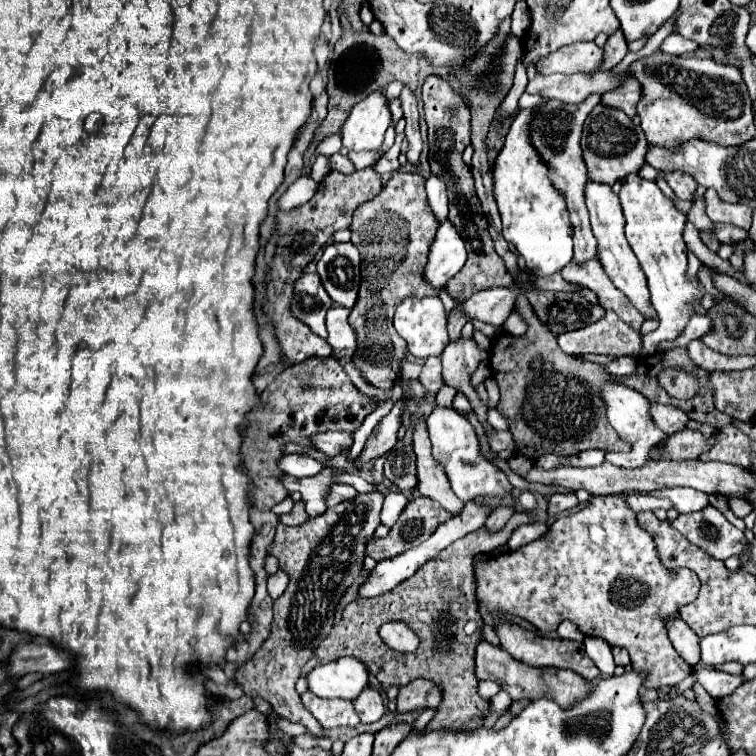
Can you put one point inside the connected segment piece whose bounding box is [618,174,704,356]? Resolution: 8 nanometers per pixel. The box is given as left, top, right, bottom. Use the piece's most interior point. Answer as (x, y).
(654, 227)

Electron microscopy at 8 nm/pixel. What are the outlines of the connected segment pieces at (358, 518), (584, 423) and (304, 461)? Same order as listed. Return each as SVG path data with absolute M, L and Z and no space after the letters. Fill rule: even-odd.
M382 492L356 494L354 500L340 502L328 508L316 518L308 518L298 526L278 524L274 542L268 554L278 558L280 570L290 578L286 592L274 600L274 620L266 642L256 654L236 668L236 682L246 696L260 696L268 700L276 714L290 722L304 724L308 734L322 738L322 726L304 708L294 684L302 666L312 658L316 646L328 636L334 624L334 608L344 590L362 572L366 544L380 524L380 506L384 502Z
M526 296L518 298L516 312L524 316L528 332L524 336L498 336L492 342L490 358L492 376L500 386L500 402L496 410L508 420L516 452L530 460L538 460L550 452L576 456L592 448L628 452L630 444L622 442L616 430L608 424L606 404L600 396L600 386L608 382L610 376L594 362L564 354L548 326L538 322L538 316ZM536 358L542 360L542 368L532 368Z
M290 454L284 458L278 458L278 468L284 474L292 474L294 478L306 478L306 476L316 476L322 470L322 464L314 460L312 456L300 456L300 454Z

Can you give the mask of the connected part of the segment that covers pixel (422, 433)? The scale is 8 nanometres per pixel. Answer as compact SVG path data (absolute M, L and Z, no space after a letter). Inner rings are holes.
M416 420L412 438L414 438L414 452L418 458L418 492L426 498L436 500L446 512L460 514L464 502L456 498L444 470L440 470L440 466L432 458L424 420Z

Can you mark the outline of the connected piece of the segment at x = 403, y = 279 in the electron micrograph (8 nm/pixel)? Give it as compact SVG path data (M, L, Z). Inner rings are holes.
M394 172L384 190L372 202L366 202L356 210L350 230L352 244L358 246L362 258L360 292L348 316L358 342L352 362L368 384L380 390L390 390L400 382L400 366L408 352L404 338L392 326L394 310L404 298L438 294L438 290L424 282L428 250L438 230L436 218L426 200L424 178L416 172Z

